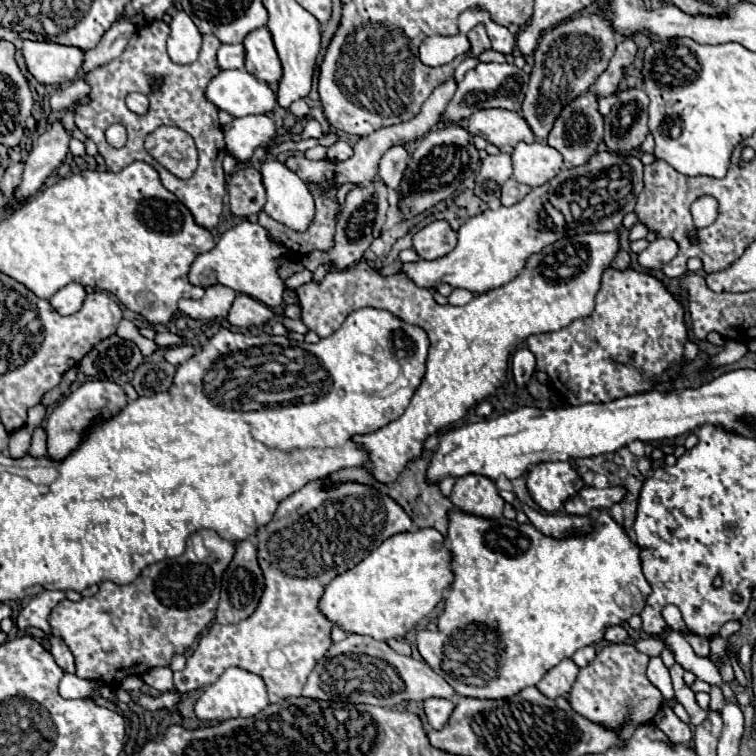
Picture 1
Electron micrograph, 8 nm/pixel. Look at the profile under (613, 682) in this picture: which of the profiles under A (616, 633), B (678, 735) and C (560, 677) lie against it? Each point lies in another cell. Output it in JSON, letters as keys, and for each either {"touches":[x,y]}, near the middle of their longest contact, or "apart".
{"A":{"touches":[614,642]},"B":{"touches":[656,713]},"C":{"touches":[574,682]}}

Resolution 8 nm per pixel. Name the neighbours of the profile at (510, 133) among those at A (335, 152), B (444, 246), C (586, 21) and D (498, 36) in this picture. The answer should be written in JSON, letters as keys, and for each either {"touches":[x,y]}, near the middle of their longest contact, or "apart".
{"A":"apart","B":"apart","C":{"touches":[528,125]},"D":"apart"}

